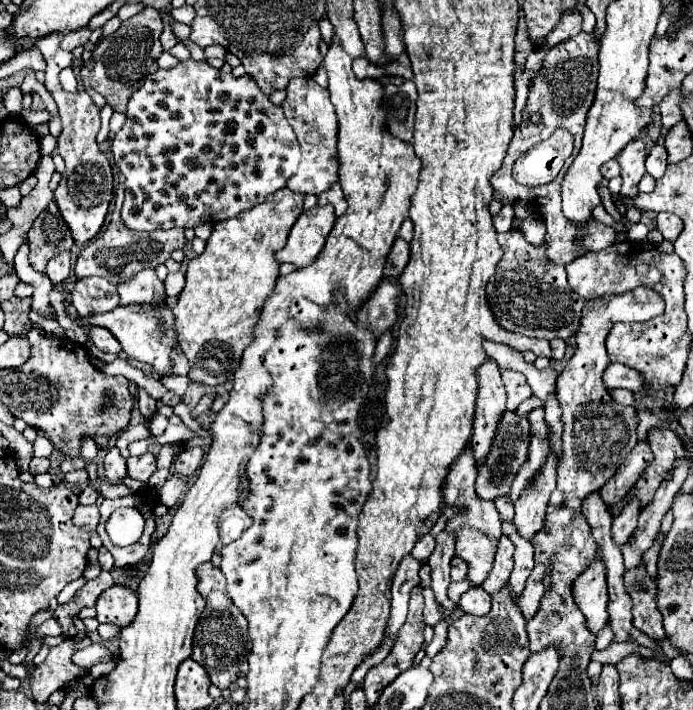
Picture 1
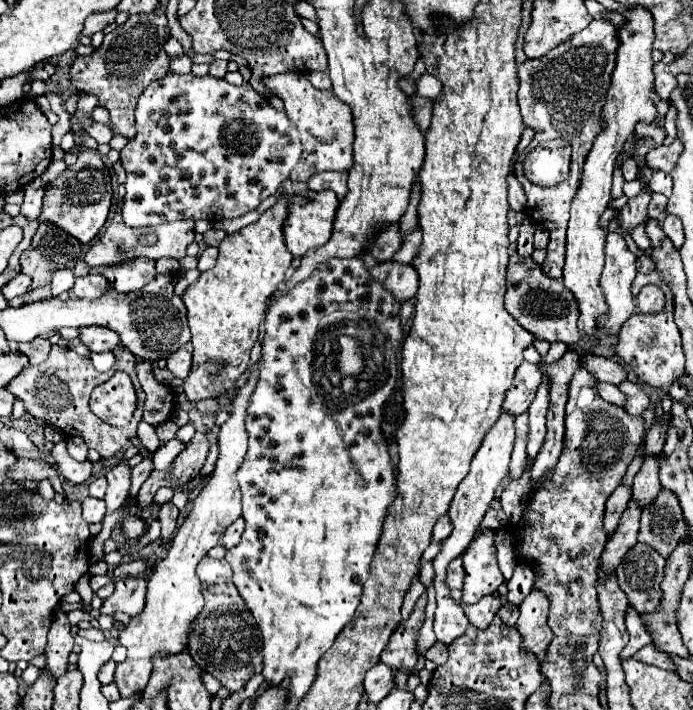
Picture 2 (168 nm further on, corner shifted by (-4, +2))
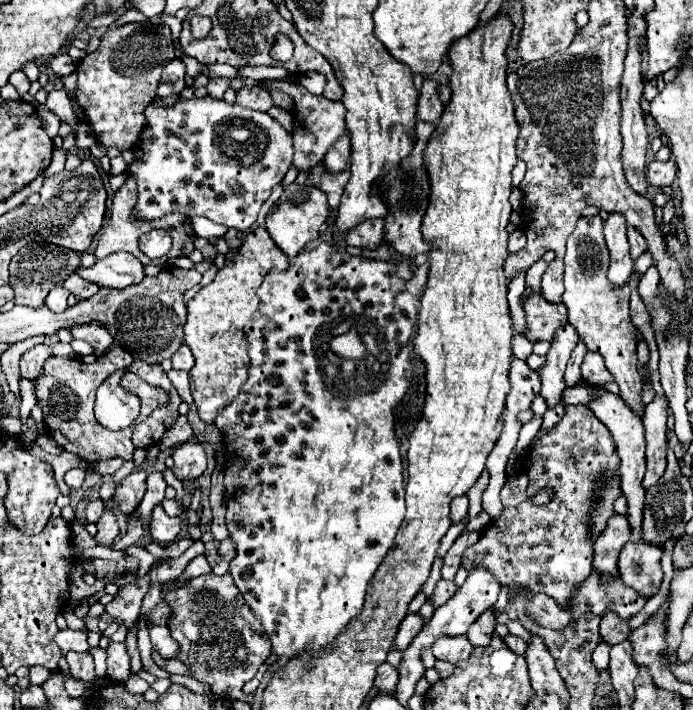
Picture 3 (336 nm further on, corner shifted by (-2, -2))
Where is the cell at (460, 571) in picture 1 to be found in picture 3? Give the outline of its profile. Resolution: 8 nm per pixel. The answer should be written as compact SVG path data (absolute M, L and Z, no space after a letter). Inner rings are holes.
M442 578L442 580L436 584L432 602L434 602L436 606L442 606L448 598L454 596L454 592L456 592L456 584L454 584L454 580L444 580L444 578Z

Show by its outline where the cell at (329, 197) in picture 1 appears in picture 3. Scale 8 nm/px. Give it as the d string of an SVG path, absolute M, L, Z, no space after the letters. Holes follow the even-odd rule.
M344 134L338 144L334 144L334 148L330 148L330 152L324 156L324 168L330 174L340 174L342 170L348 168L348 160L350 160L350 140L348 134Z

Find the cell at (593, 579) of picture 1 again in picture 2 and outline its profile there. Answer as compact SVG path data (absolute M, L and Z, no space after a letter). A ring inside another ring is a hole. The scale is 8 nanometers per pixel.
M630 498L628 508L624 510L618 528L608 538L606 548L604 548L604 554L600 558L600 576L602 578L606 574L612 574L614 568L620 564L622 556L638 542L636 540L638 530L640 530L640 508L638 508L638 502Z

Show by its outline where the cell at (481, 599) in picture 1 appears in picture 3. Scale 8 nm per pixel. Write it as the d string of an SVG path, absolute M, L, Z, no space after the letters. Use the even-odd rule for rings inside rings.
M486 610L482 612L482 616L478 616L478 620L470 626L468 630L468 640L472 646L488 646L490 638L492 638L492 632L494 632L494 626L496 626L496 616L492 610Z

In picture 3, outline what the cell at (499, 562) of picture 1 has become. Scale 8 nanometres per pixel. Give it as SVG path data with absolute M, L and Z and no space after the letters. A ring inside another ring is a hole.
M508 634L508 636L504 638L504 642L506 642L508 648L510 648L512 652L516 652L516 654L524 654L524 650L526 650L526 642L524 642L520 636Z

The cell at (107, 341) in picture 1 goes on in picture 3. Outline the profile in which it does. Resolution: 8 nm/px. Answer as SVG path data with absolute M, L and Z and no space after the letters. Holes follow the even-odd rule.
M84 324L84 326L74 326L70 328L74 338L80 338L88 344L94 346L94 356L104 356L106 348L110 348L110 344L114 344L114 338L110 336L110 332L106 332L106 328L102 328L100 324Z

